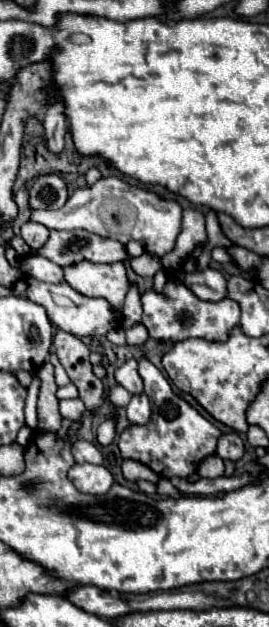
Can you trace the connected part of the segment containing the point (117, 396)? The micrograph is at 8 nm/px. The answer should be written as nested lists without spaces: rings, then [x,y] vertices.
[[[113,385],[111,389],[109,389],[109,395],[107,395],[107,399],[113,403],[113,407],[127,407],[127,403],[129,403],[129,399],[131,399],[131,395],[129,395],[129,391],[127,389],[123,389],[123,387],[119,387],[119,385]]]

